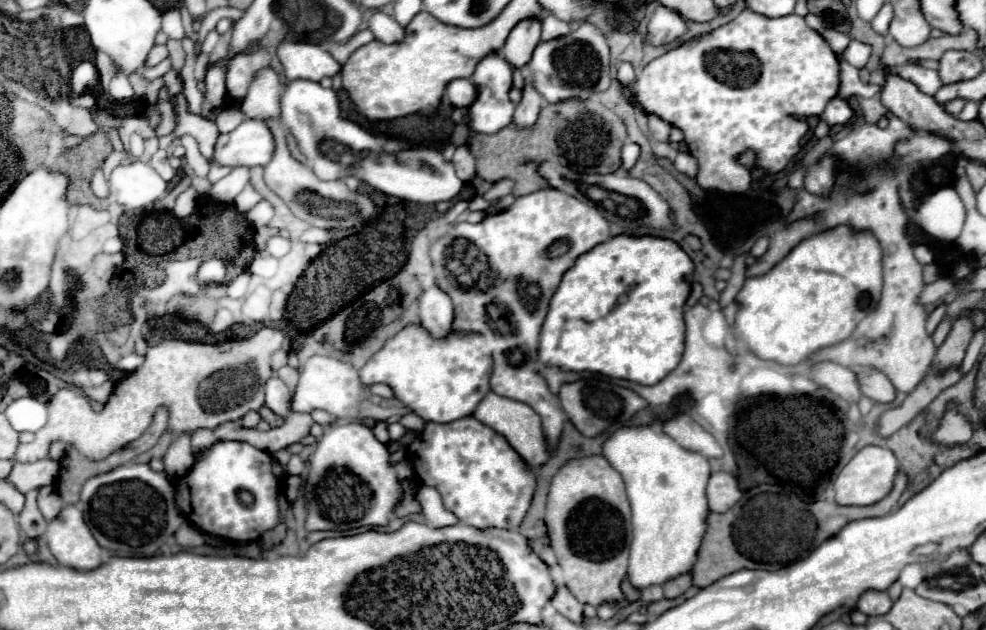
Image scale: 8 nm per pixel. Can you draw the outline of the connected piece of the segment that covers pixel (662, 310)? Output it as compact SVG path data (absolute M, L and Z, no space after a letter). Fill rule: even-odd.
M618 234L582 254L566 272L542 326L538 358L544 364L572 372L600 372L638 384L656 384L672 372L684 352L684 304L690 294L694 262L668 238Z

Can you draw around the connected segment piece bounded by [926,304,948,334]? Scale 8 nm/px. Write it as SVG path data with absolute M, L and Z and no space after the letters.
M940 304L940 306L936 306L930 314L928 314L928 326L926 326L926 330L932 334L934 332L934 328L938 326L938 322L942 320L942 316L946 314L946 308L948 308L948 304Z

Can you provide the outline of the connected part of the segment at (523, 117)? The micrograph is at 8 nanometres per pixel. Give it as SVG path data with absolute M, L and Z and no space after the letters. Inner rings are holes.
M526 82L524 88L522 88L522 100L520 100L520 104L516 106L516 112L514 112L514 124L518 128L532 126L536 122L542 106L544 106L542 94L536 92L536 88L530 82Z

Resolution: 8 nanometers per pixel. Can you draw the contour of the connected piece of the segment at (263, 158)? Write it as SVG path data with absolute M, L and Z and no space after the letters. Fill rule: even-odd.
M244 120L228 134L220 134L214 158L224 166L266 166L274 156L274 136L264 120Z

